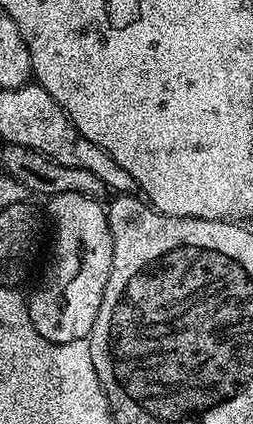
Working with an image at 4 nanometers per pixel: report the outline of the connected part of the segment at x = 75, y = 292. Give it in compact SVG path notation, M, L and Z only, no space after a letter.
M60 192L49 195L46 210L54 221L54 259L42 278L42 283L28 294L30 319L36 332L49 342L71 342L89 339L90 329L96 324L100 304L104 300L104 288L112 268L112 232L108 228L106 206L99 199L80 196L76 192Z

